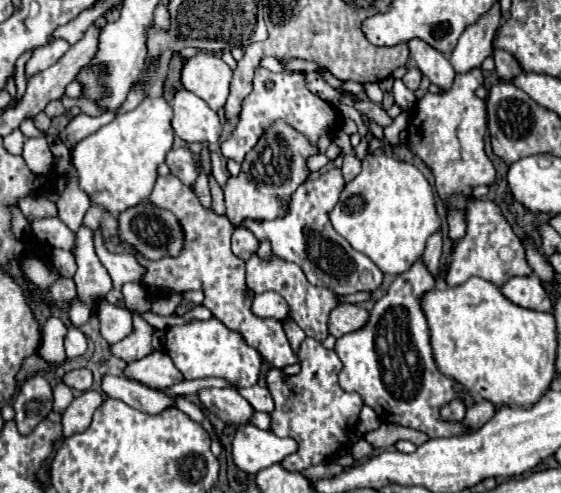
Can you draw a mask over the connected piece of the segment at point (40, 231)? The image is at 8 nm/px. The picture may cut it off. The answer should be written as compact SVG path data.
M42 218L30 224L32 238L46 242L60 250L72 250L76 244L76 232L72 232L60 218Z

